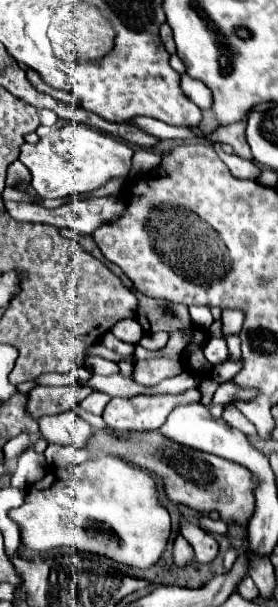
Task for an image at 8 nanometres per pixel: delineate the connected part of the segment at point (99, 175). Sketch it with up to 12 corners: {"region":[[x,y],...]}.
{"region":[[79,123],[19,155],[45,199],[97,191],[133,149]]}

